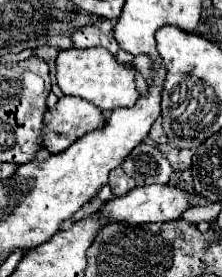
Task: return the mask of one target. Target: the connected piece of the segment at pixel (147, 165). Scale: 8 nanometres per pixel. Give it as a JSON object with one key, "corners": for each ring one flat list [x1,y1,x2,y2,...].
{"corners":[[145,142,133,148,133,152,123,160,121,168,135,180,137,186,167,184,175,172,165,154,155,144]]}

